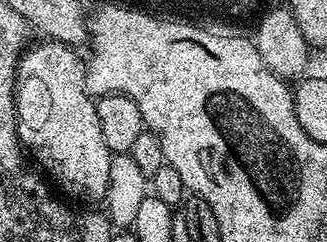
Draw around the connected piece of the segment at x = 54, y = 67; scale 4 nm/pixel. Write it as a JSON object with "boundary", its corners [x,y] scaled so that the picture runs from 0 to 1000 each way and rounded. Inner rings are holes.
{"boundary":[[[122,174],[135,178],[76,207],[49,285],[49,545],[83,636],[147,702],[144,736],[183,769],[199,810],[315,826],[346,636],[312,566],[284,397],[269,388],[260,248],[242,244],[211,182]]]}

